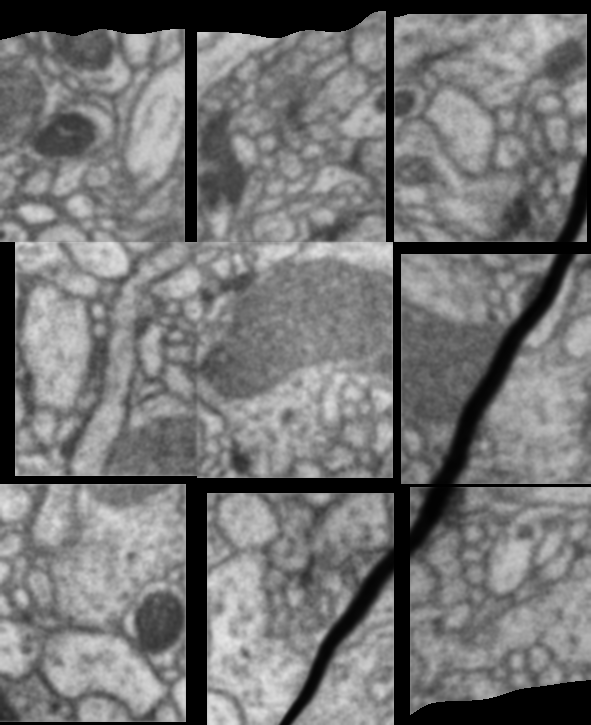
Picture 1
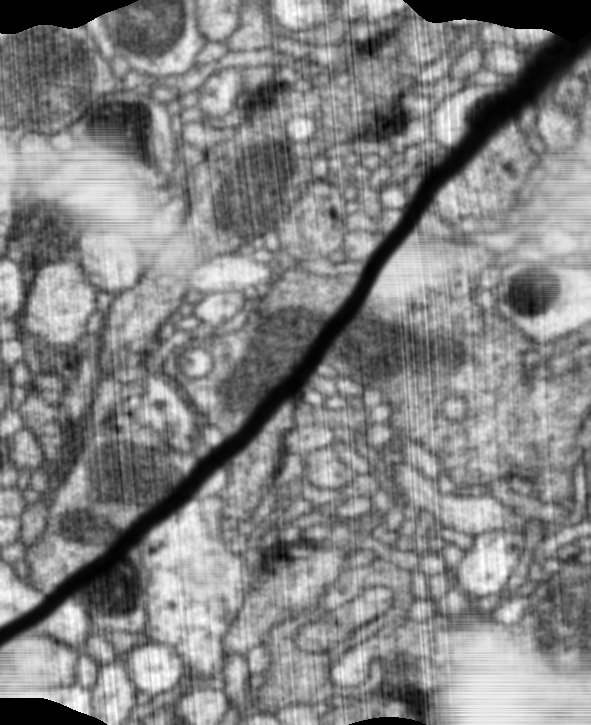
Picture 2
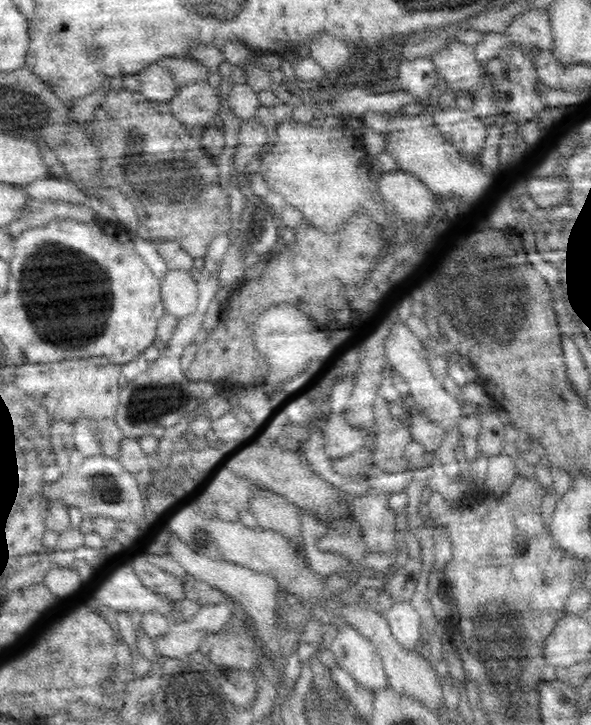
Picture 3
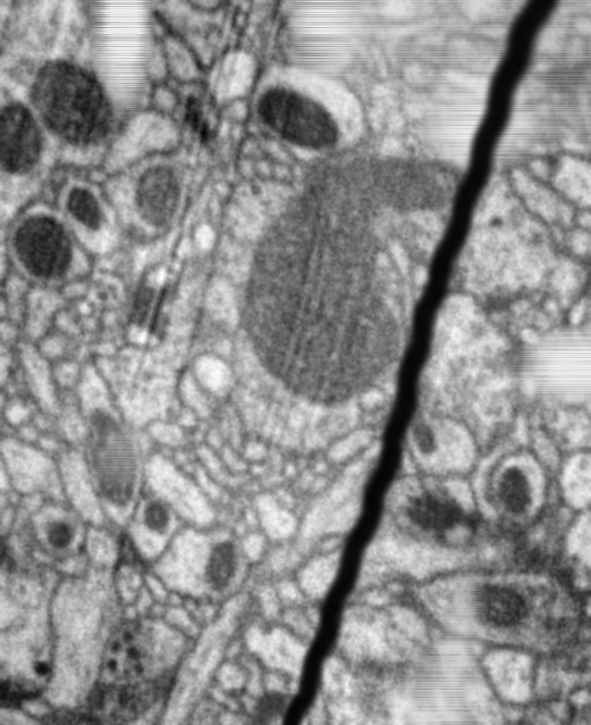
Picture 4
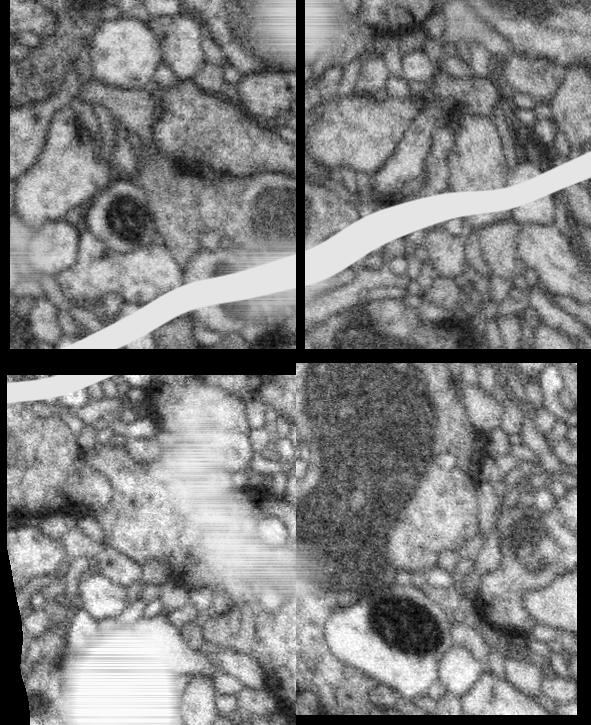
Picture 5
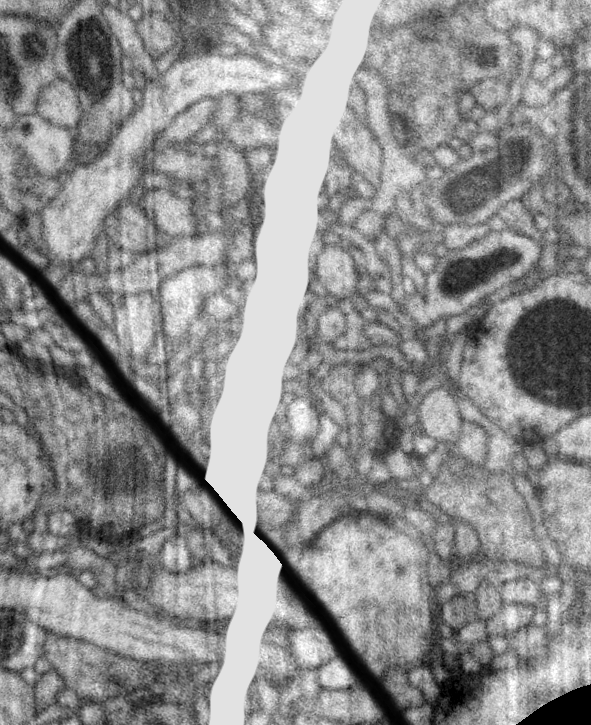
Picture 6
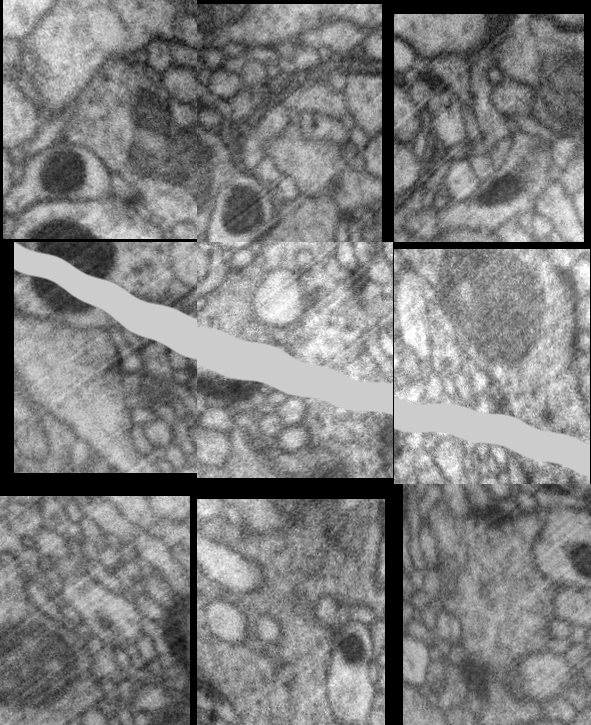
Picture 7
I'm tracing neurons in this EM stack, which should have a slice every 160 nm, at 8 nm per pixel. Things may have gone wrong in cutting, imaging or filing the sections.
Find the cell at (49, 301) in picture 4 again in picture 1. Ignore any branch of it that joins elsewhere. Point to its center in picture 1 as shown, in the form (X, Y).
(290, 166)

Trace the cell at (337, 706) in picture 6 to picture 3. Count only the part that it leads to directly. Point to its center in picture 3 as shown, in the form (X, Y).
(456, 64)

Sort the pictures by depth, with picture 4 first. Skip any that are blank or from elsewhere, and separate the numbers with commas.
4, 5, 1, 2, 7, 3, 6

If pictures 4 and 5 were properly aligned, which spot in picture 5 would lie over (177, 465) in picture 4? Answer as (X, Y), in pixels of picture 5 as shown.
(525, 268)

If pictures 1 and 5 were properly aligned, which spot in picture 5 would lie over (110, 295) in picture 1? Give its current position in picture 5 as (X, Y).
(429, 185)

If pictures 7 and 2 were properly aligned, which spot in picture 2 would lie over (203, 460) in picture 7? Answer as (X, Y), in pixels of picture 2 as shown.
(367, 434)

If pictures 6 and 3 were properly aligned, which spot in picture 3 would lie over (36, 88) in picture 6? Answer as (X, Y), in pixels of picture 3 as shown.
(391, 704)

